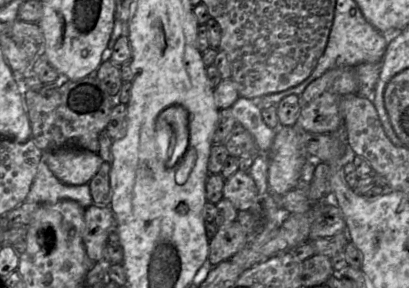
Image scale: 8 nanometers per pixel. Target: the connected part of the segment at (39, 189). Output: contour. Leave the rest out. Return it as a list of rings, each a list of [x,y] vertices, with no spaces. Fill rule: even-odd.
[[[41,158],[25,202],[54,204],[62,200],[75,201],[84,208],[94,204],[88,184],[67,185],[61,182]]]

